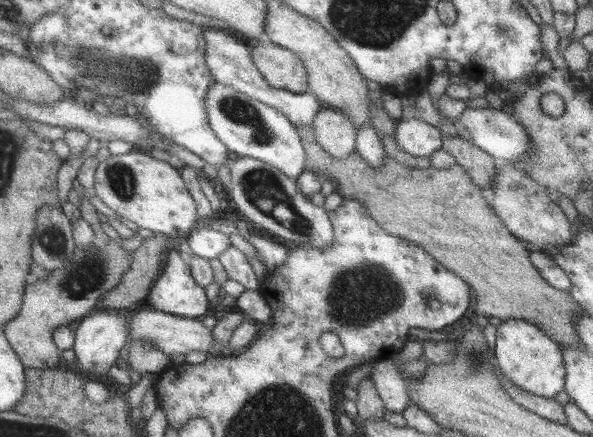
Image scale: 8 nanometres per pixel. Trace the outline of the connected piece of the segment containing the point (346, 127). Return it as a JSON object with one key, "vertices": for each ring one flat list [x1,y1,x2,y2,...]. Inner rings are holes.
{"vertices":[[323,106,314,117,318,144,334,158,344,158,355,150,357,128,342,111]]}

